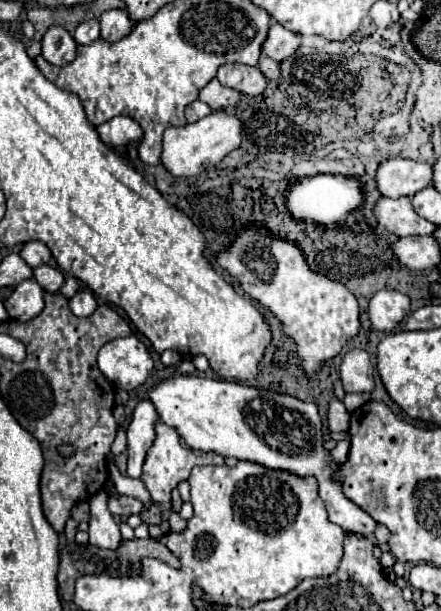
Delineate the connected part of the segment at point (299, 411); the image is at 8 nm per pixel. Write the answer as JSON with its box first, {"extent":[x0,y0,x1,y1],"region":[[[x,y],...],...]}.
{"extent":[150,375,376,535],"region":[[[180,375],[162,381],[150,391],[150,401],[154,403],[160,419],[174,427],[192,449],[252,461],[298,477],[314,477],[318,481],[318,495],[326,503],[328,519],[332,523],[340,525],[348,533],[368,535],[374,531],[376,521],[342,493],[342,483],[336,479],[342,465],[336,463],[320,443],[316,443],[316,435],[322,431],[322,419],[316,403],[300,401],[286,393],[198,375]]]}

